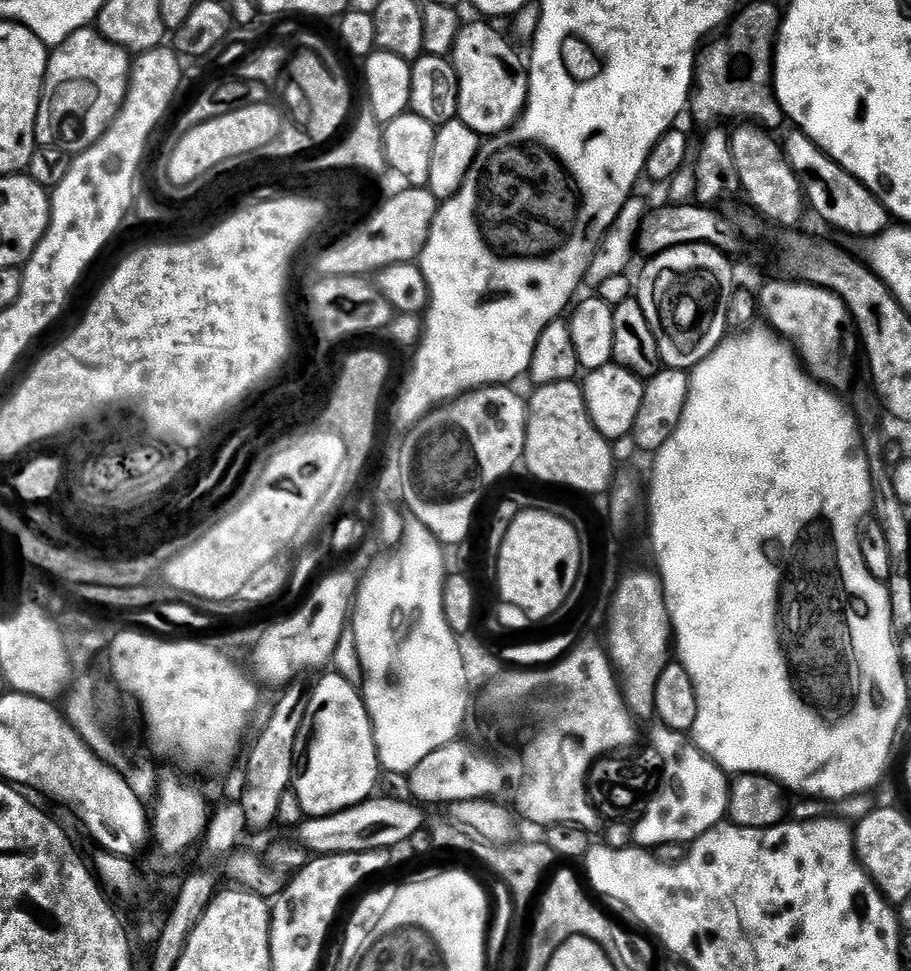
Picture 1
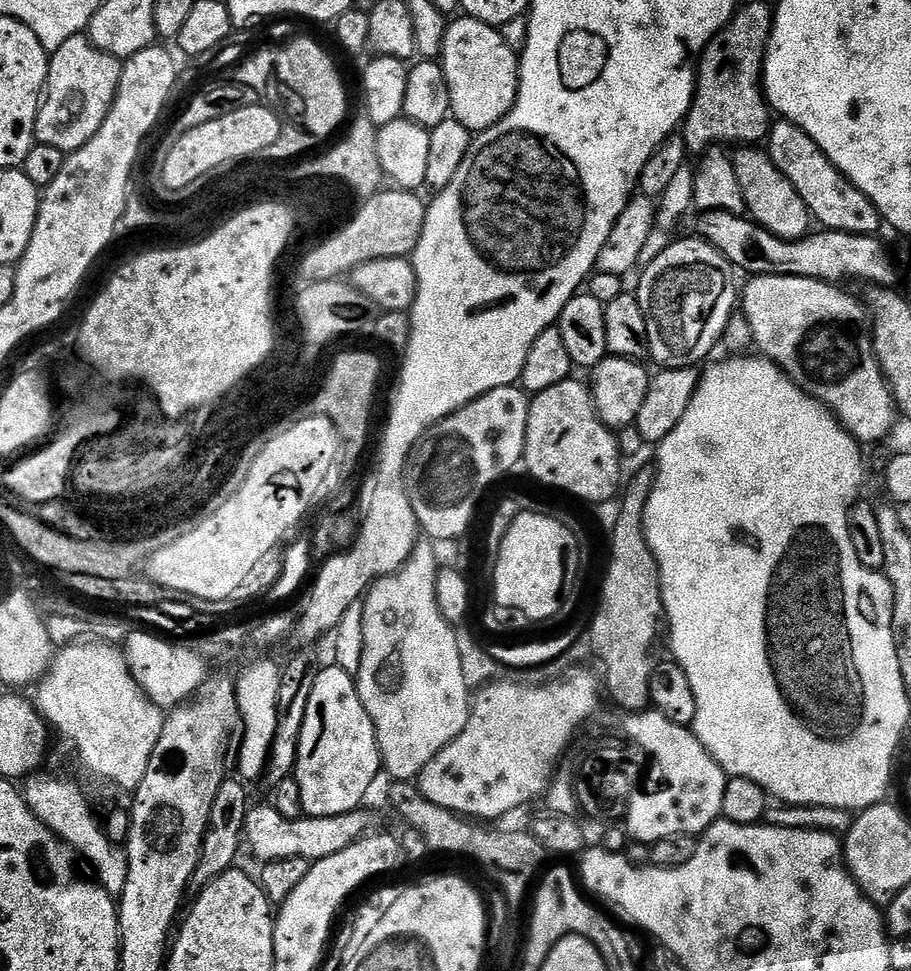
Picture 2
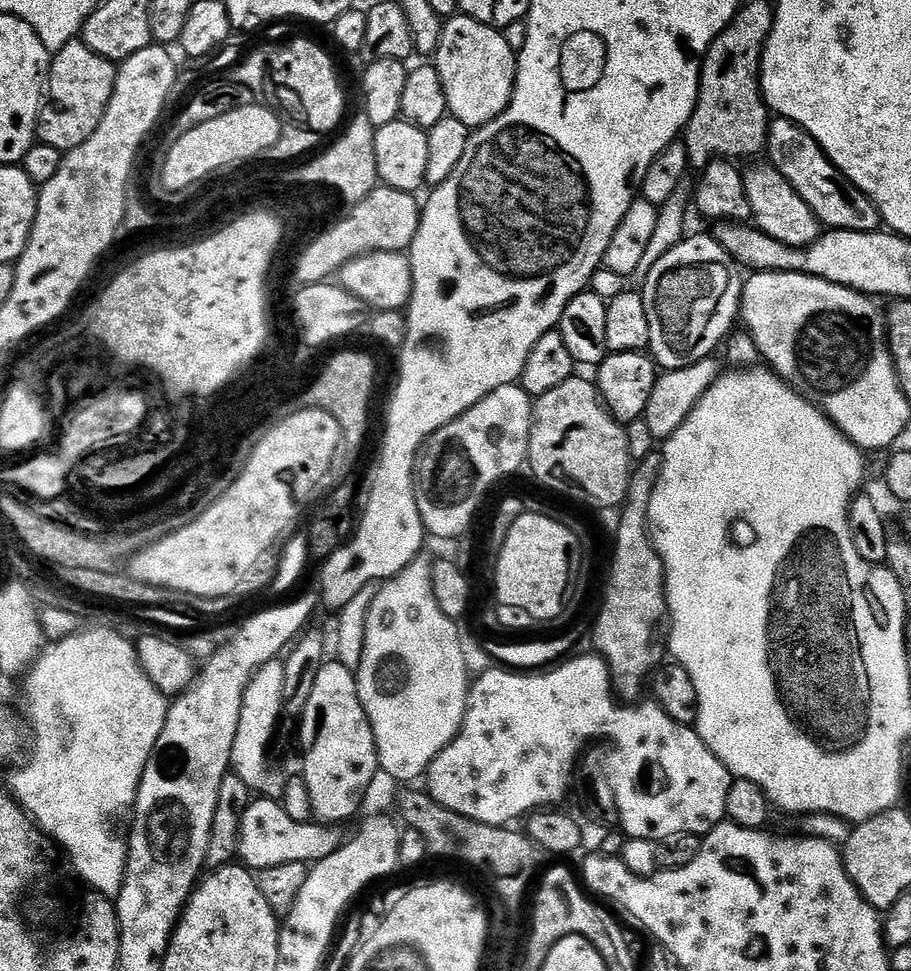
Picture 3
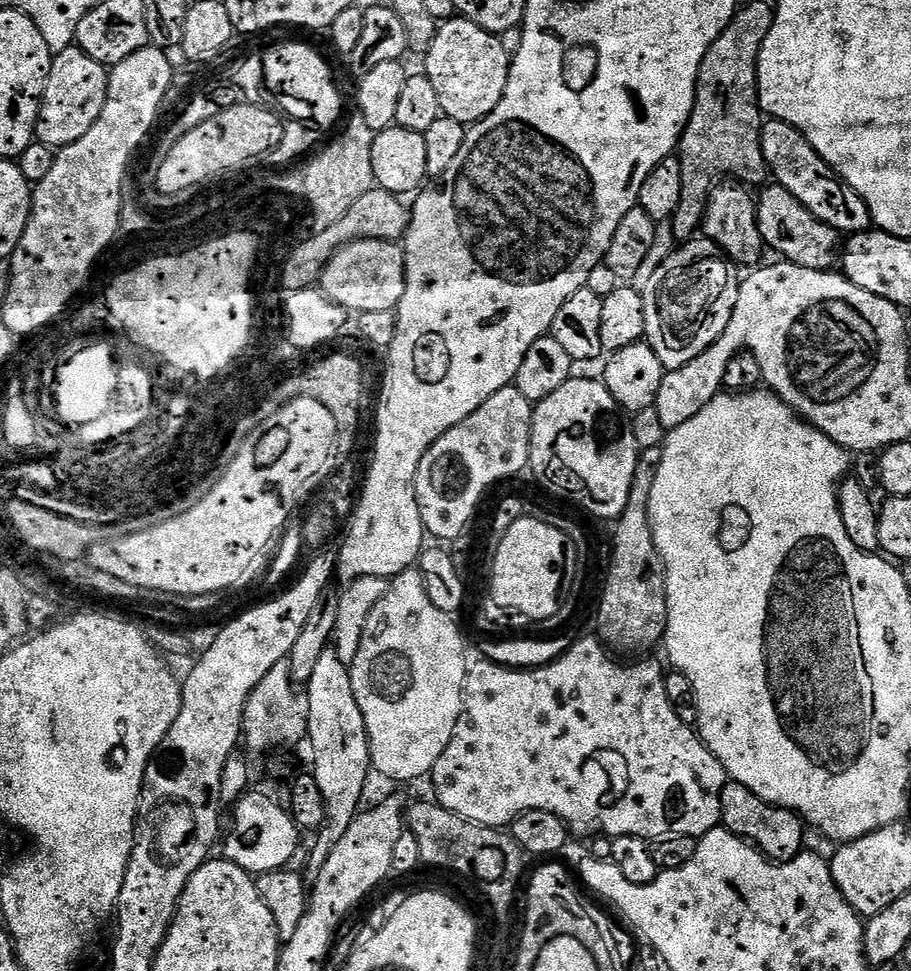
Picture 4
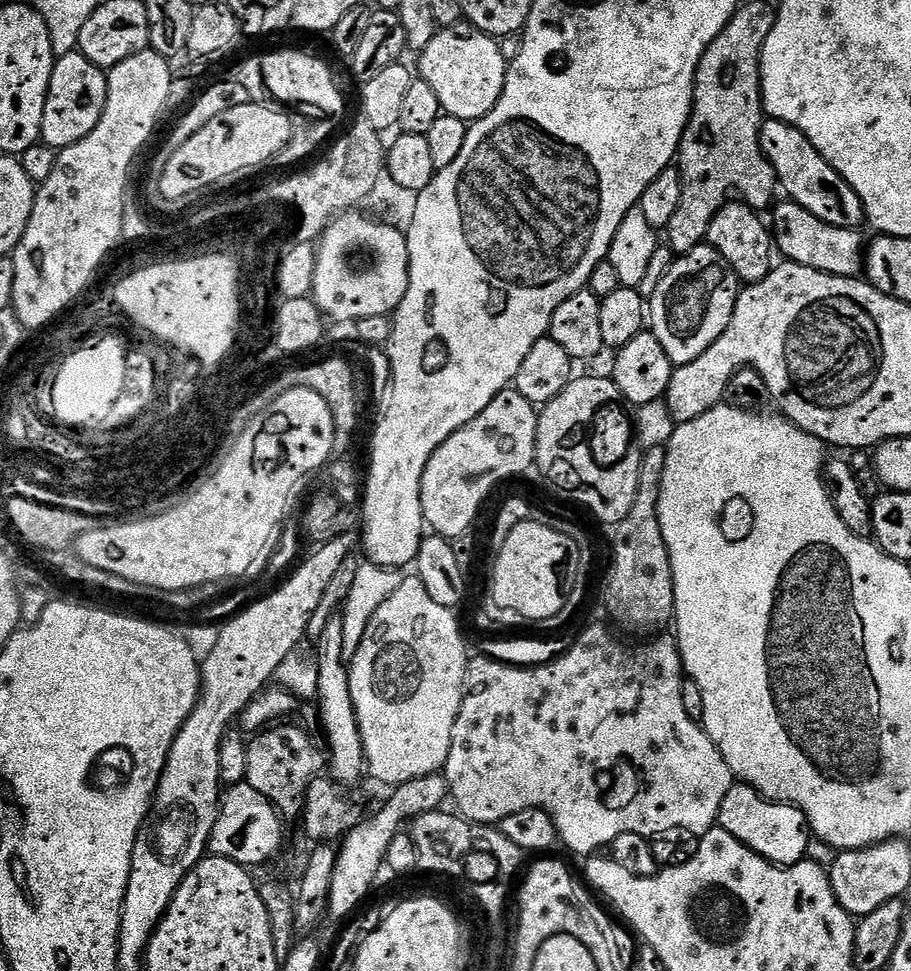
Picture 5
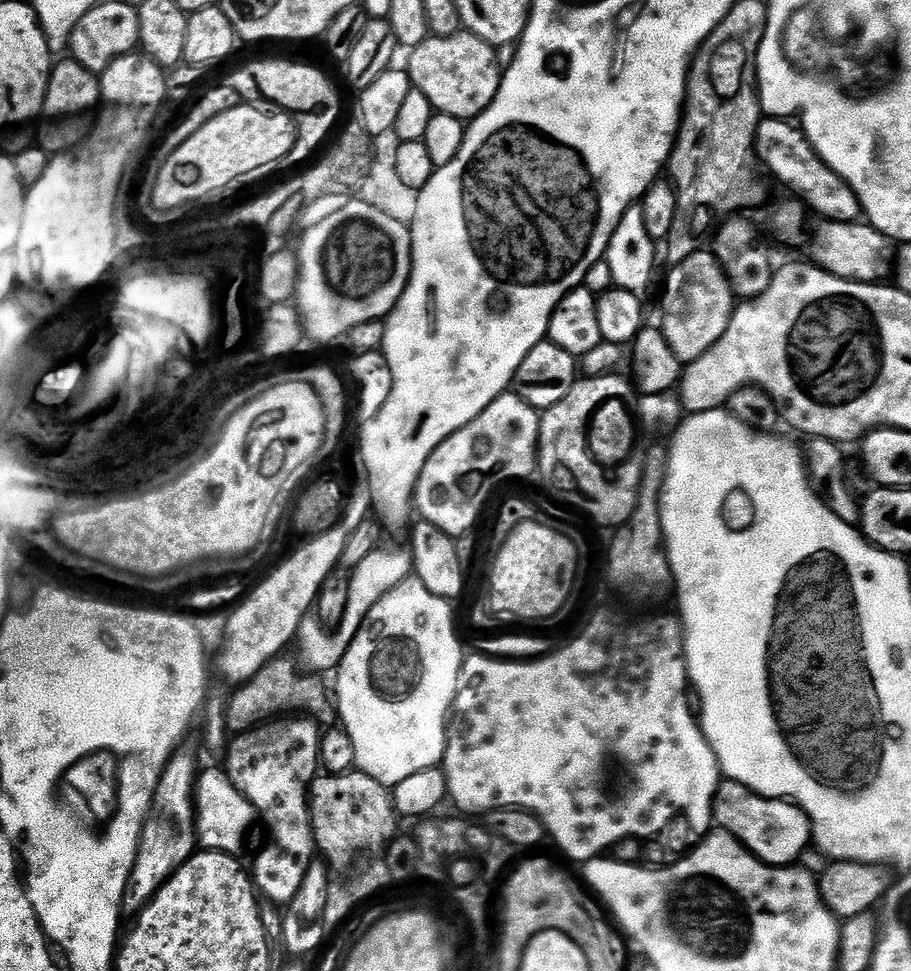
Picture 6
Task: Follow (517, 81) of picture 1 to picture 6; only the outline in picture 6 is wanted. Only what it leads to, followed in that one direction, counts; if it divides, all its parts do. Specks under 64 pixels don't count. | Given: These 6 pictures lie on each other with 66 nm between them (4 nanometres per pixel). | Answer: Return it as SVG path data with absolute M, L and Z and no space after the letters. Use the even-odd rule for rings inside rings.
M467 30L450 38L429 35L427 40L411 49L409 56L412 57L406 71L412 79L413 89L426 94L436 112L471 121L490 107L500 89L502 65L497 49Z

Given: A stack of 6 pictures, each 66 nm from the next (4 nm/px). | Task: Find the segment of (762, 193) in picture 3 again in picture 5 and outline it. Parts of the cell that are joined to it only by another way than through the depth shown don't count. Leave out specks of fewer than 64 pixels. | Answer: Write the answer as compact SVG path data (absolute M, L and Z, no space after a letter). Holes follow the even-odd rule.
M785 202L777 203L774 208L776 217L770 220L770 228L774 233L774 244L785 261L801 264L831 276L850 276L853 278L861 275L866 255L866 240L854 228L839 228L822 222L810 210L802 206Z

